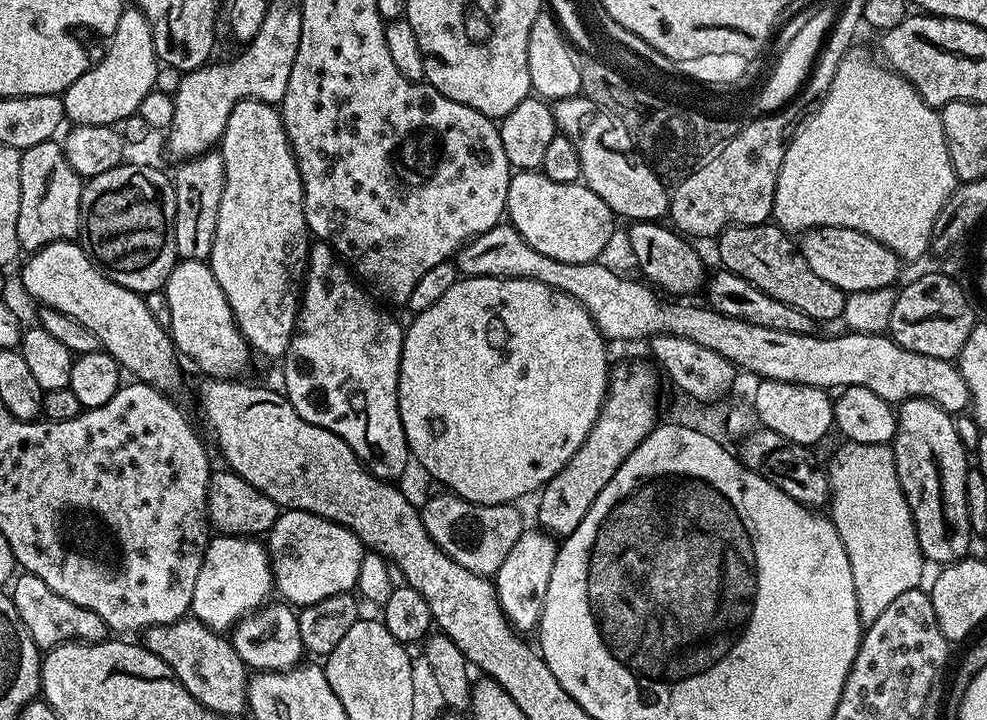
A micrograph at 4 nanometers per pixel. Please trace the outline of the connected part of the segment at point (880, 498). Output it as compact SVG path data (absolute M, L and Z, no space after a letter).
M841 443L841 448L826 465L828 487L830 489L830 519L844 543L850 558L850 570L854 578L854 594L858 602L858 618L861 625L873 624L882 615L882 610L894 602L894 598L906 594L906 590L921 587L926 561L918 546L916 527L912 521L912 511L902 494L902 486L896 477L894 454L888 444Z

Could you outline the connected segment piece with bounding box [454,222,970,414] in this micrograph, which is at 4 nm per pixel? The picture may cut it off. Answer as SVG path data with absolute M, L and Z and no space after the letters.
M501 222L490 231L473 236L456 253L454 263L464 276L537 280L567 296L573 296L590 314L601 336L609 341L667 335L690 338L690 342L698 342L698 346L714 350L714 354L722 354L722 358L736 365L737 369L744 371L745 368L753 372L756 378L805 384L825 390L866 386L866 390L874 390L878 398L889 402L929 400L953 414L963 413L970 404L968 387L953 361L914 354L914 350L906 350L897 344L891 335L849 330L842 337L823 334L803 336L786 330L766 330L766 326L754 326L741 318L728 317L704 302L673 302L639 279L627 280L611 272L604 262L567 264L546 254L538 254L538 250L527 244L522 234L518 234L518 230L508 222Z

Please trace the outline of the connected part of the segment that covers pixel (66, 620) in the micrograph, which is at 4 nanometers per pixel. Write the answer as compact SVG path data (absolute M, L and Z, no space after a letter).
M27 574L17 575L11 585L10 595L22 622L28 627L32 641L41 650L69 642L99 642L109 635L108 625L102 622L98 614L94 614L94 610L86 610L70 602L70 598L62 598L62 594L50 590L50 586L42 582L42 578Z

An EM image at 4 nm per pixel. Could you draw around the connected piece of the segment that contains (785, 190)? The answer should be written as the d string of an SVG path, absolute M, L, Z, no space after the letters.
M880 62L870 68L838 66L830 91L788 144L782 170L776 176L771 219L789 234L809 228L845 228L848 224L928 228L928 224L934 226L957 183L940 113L926 103L909 80Z

